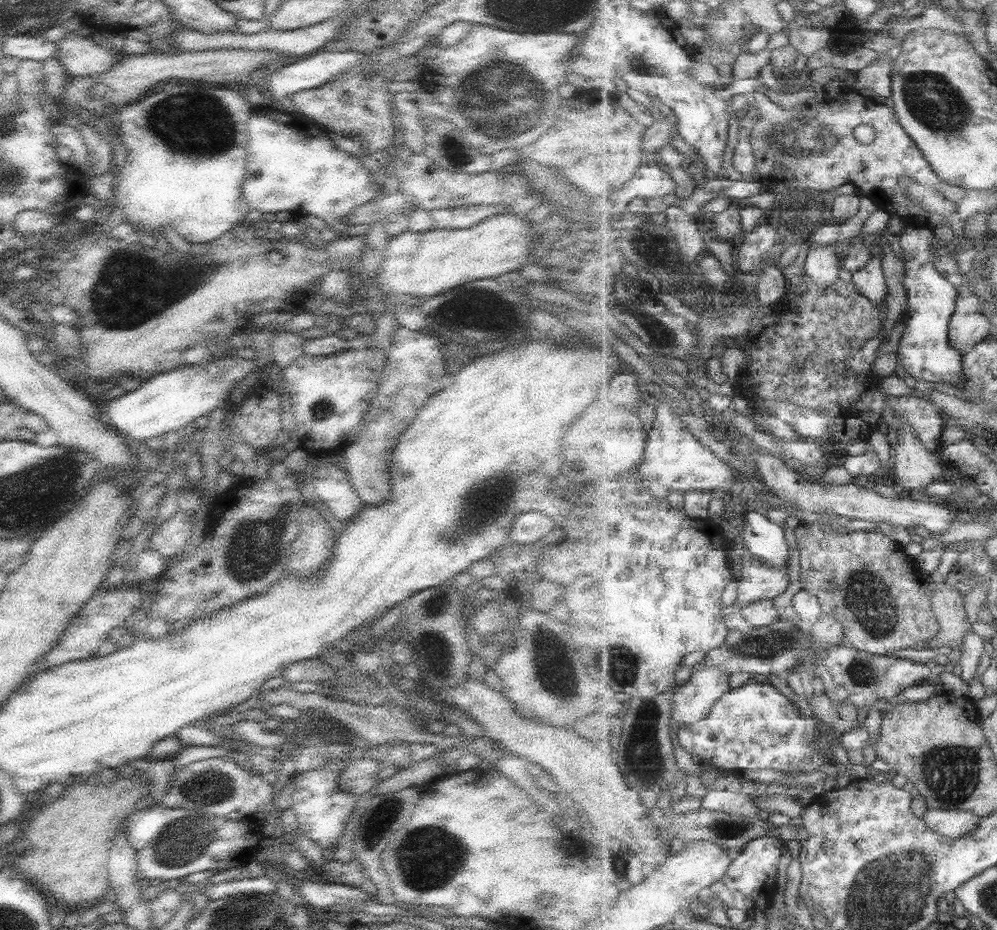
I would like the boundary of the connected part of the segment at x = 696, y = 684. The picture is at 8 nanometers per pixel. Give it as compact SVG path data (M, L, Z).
M698 667L692 677L683 685L677 686L672 696L672 724L681 728L683 725L701 720L707 716L711 707L732 687L729 686L731 673L719 667Z

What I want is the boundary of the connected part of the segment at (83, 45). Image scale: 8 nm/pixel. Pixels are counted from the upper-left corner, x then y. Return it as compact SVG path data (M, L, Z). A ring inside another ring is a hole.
M66 34L56 41L56 56L70 77L97 76L111 70L122 54L113 48L103 48L91 38Z

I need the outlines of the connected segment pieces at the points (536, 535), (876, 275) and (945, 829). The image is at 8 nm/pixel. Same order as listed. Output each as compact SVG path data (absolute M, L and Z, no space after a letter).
M529 511L513 520L508 538L517 544L533 544L554 531L558 531L558 527L550 516L539 511Z
M875 256L871 263L853 274L851 280L853 284L855 284L855 288L857 288L865 298L869 298L871 302L877 304L885 301L887 294L889 294L889 288L887 288L885 276L883 276L885 272L883 272L883 268L881 268L880 259L880 256Z
M930 809L922 820L927 827L944 835L947 840L968 837L981 822L979 816L965 810L941 809Z

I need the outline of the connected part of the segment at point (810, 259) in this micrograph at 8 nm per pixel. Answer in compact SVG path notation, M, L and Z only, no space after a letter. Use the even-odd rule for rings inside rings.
M835 245L811 246L804 263L803 272L819 286L833 286L839 280L842 264L839 263Z

